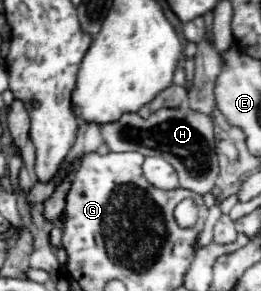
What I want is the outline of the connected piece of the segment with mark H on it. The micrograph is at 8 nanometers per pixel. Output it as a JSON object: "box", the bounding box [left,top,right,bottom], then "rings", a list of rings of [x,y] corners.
{"box":[100,109,218,193],"rings":[[[160,109],[148,119],[136,113],[122,115],[120,121],[100,125],[102,137],[110,151],[138,151],[142,155],[162,155],[178,173],[180,187],[194,193],[210,193],[218,179],[218,157],[214,151],[214,125],[212,117],[198,111]]]}

